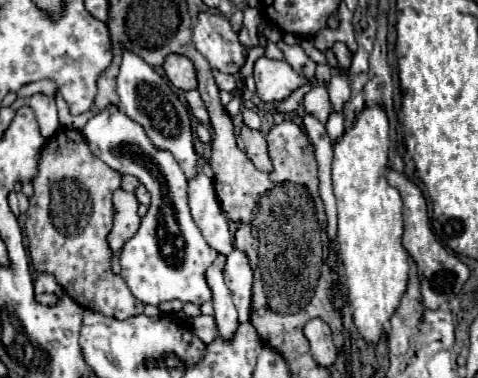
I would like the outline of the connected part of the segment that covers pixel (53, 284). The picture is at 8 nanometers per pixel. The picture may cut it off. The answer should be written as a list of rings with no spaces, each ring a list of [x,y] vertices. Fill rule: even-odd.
[[[41,272],[35,278],[35,294],[41,294],[41,292],[49,292],[49,294],[55,294],[59,298],[65,296],[65,292],[59,286],[59,282],[51,274],[47,274],[47,272]]]

